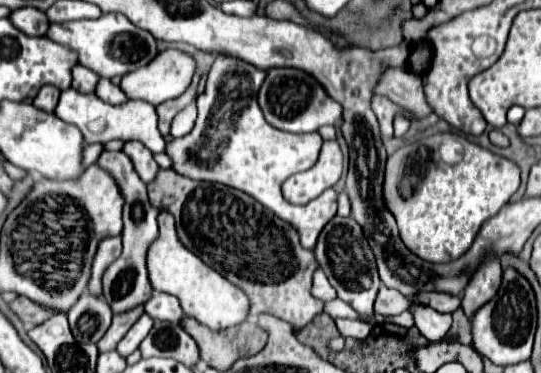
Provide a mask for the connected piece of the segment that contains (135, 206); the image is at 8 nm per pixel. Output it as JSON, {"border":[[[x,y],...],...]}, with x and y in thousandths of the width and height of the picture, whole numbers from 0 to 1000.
{"border":[[[192,405],[181,426],[181,442],[211,469],[211,480],[226,501],[226,517],[229,517],[229,534],[233,534],[233,550],[229,550],[229,619],[226,619],[229,673],[196,721],[192,743],[189,743],[189,759],[192,759],[189,780],[192,780],[196,807],[203,812],[211,839],[226,839],[226,834],[237,834],[237,828],[244,828],[259,812],[270,812],[281,791],[281,769],[277,769],[274,727],[270,727],[270,673],[274,673],[277,651],[292,635],[292,592],[288,592],[292,566],[277,550],[270,496],[259,485],[259,475],[248,458],[248,442],[244,442],[244,432],[233,410],[226,410],[226,405]]]}

